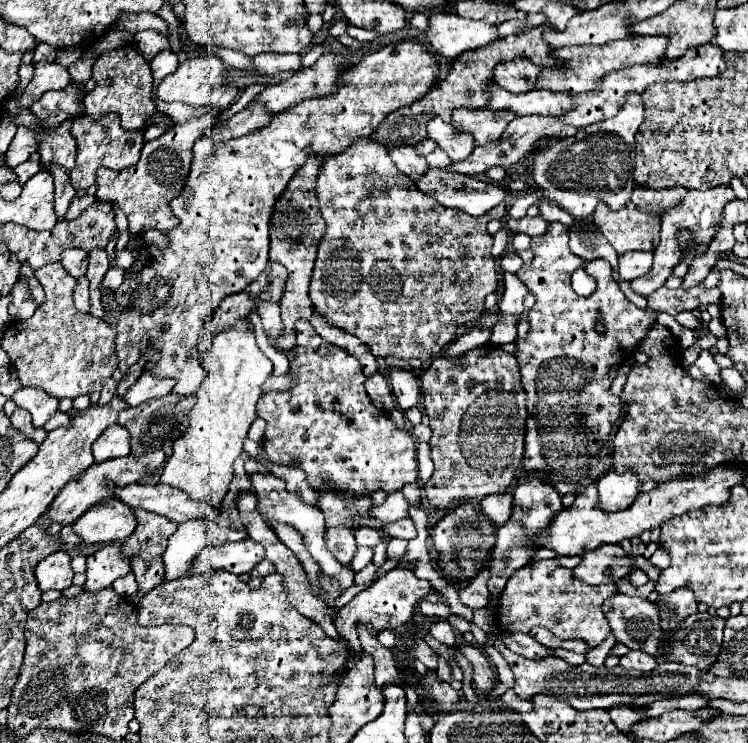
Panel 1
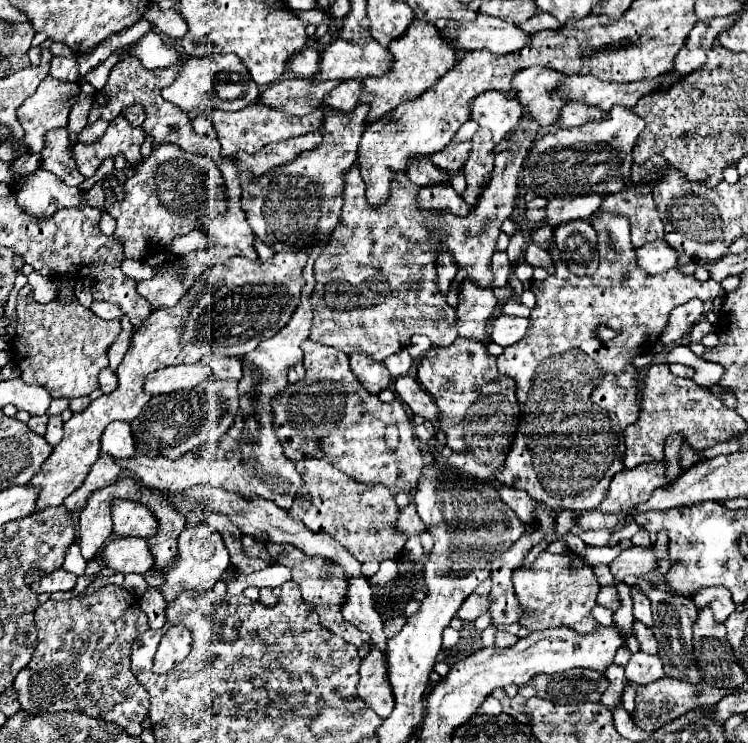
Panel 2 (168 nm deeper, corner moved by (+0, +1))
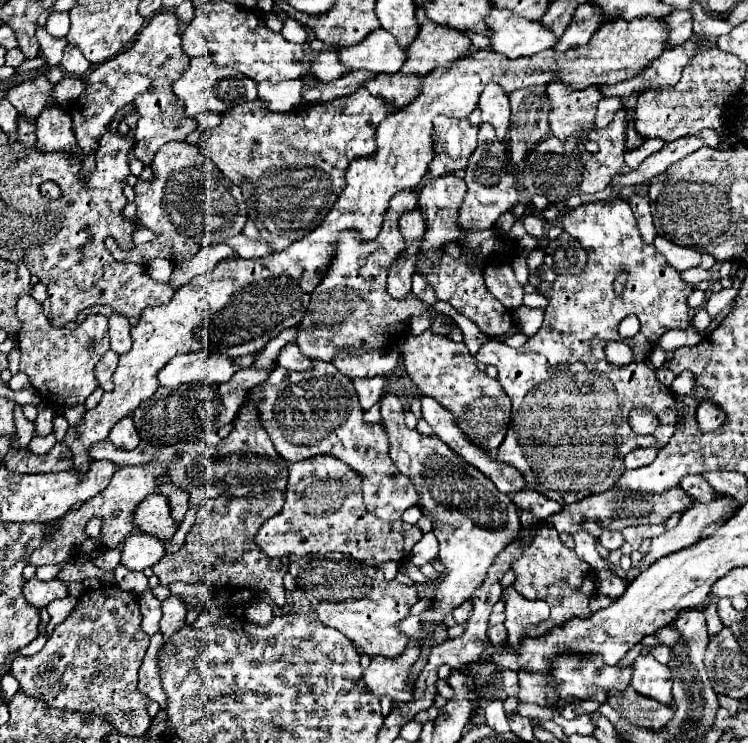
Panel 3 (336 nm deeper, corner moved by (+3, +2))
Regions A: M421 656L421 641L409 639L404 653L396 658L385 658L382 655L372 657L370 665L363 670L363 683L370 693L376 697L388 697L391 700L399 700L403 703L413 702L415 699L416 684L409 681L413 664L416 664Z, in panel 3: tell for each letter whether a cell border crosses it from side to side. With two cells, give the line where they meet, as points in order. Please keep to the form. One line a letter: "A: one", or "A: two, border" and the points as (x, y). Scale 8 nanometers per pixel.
A: one

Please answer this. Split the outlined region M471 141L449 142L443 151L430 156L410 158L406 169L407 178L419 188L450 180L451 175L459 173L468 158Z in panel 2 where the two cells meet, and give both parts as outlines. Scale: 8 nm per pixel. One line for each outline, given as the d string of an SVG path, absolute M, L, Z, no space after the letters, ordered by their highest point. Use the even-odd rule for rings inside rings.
M470 140L459 143L449 142L449 145L443 148L443 151L430 155L431 161L440 170L445 170L450 175L455 175L460 172L461 167L467 161L468 152L471 149L470 143Z
M430 156L410 158L406 174L407 178L419 188L450 180L451 177L448 171L440 170L439 167L435 166Z

